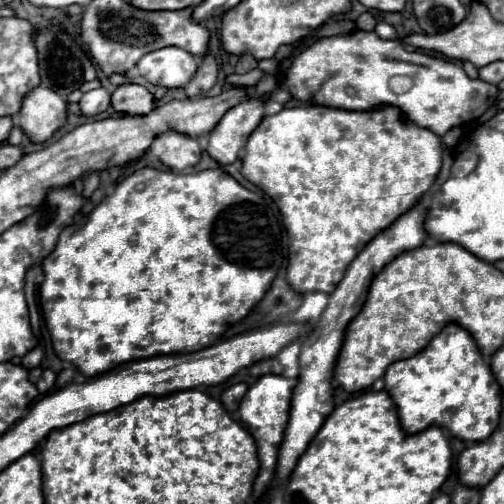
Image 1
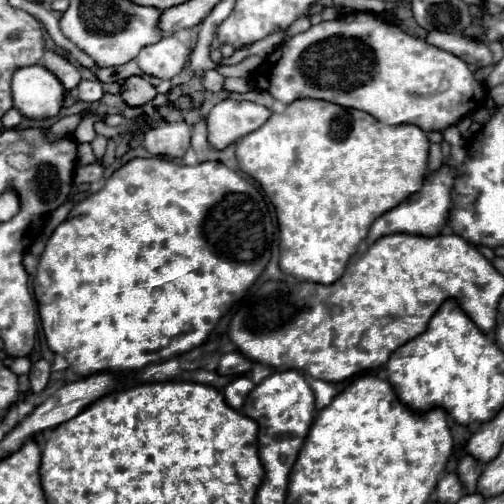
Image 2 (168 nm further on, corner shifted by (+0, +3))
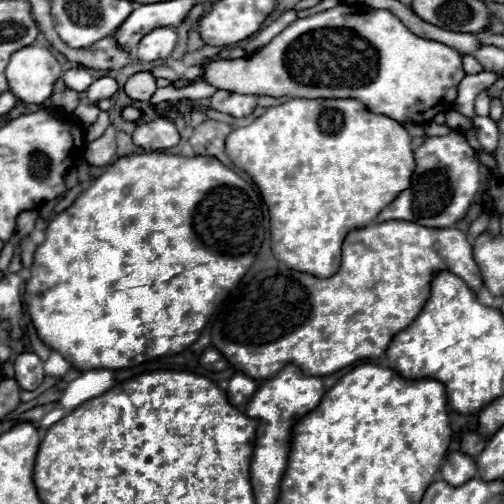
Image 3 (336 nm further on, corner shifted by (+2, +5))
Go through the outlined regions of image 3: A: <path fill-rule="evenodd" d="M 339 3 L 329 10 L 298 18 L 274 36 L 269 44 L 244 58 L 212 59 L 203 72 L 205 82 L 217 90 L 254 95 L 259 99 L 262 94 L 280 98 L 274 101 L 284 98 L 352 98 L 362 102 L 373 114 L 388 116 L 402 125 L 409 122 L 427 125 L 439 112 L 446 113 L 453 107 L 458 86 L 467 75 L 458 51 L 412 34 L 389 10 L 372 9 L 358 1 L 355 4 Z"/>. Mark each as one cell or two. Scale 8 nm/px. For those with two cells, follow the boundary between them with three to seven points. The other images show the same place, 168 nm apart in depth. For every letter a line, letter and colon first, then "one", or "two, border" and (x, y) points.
A: one

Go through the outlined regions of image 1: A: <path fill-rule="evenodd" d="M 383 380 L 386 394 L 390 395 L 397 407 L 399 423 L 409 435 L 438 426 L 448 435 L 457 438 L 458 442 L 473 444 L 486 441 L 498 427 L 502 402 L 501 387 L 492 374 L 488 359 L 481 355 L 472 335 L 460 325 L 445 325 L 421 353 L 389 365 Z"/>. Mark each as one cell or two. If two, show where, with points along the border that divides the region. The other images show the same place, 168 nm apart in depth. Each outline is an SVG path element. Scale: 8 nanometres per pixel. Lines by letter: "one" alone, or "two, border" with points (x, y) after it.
A: one

